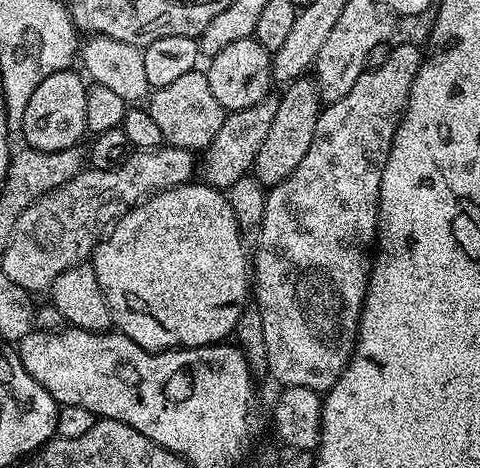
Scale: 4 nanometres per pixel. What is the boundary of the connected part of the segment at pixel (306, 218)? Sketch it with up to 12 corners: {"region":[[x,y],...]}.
{"region":[[424,60],[319,112],[252,257],[268,373],[356,352],[382,168]]}

